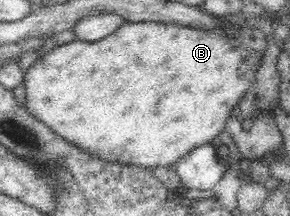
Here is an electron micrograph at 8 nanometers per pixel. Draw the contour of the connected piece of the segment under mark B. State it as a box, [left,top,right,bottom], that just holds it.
[23,21,267,169]

